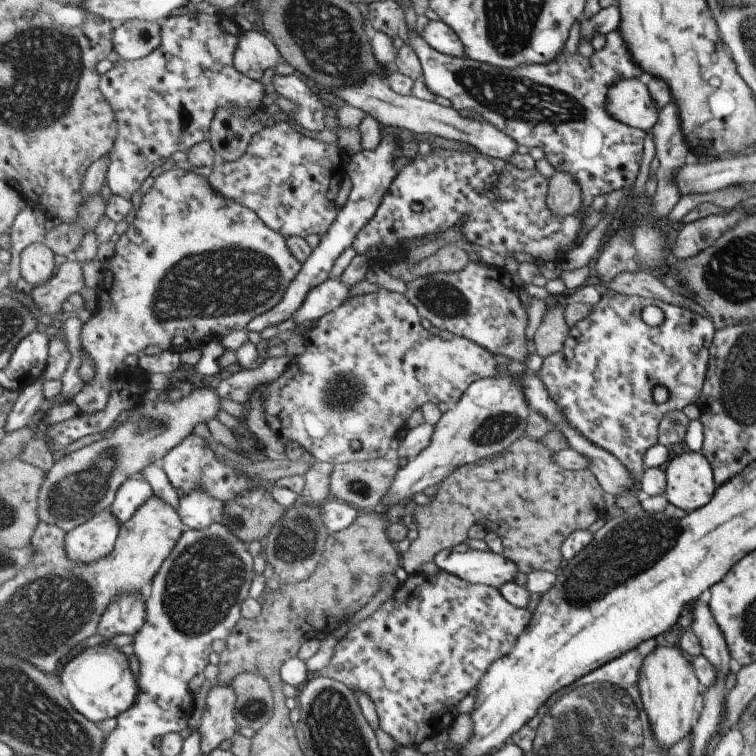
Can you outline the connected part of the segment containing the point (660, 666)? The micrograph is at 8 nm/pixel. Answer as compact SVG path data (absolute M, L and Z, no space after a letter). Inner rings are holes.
M657 646L648 658L643 660L641 678L639 686L645 710L654 731L654 738L659 744L659 750L669 752L681 738L690 734L690 730L695 724L697 710L695 704L699 696L699 682L694 673L694 666L691 666L677 648L671 646Z

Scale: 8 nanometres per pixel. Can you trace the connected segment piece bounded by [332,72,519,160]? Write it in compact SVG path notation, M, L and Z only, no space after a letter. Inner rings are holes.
M379 72L371 74L363 84L337 88L332 92L345 103L365 112L366 116L371 116L380 126L394 126L396 129L406 128L418 135L433 134L433 136L440 136L447 140L466 143L477 152L501 160L507 160L509 156L513 156L519 146L515 142L515 138L511 138L507 132L499 130L499 127L493 126L487 120L473 120L471 115L459 114L459 110L453 106L444 107L435 101L426 101L395 92L388 80Z

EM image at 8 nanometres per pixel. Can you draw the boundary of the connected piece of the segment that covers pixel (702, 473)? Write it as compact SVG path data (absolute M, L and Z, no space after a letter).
M684 452L667 462L664 495L668 504L691 512L709 502L715 483L706 458L699 452Z

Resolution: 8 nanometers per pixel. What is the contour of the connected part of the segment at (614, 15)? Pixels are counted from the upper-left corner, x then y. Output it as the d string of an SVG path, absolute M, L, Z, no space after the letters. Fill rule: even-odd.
M610 5L600 9L591 19L581 19L579 26L579 38L592 44L595 34L607 36L610 32L619 29L622 22L622 14L619 5Z

